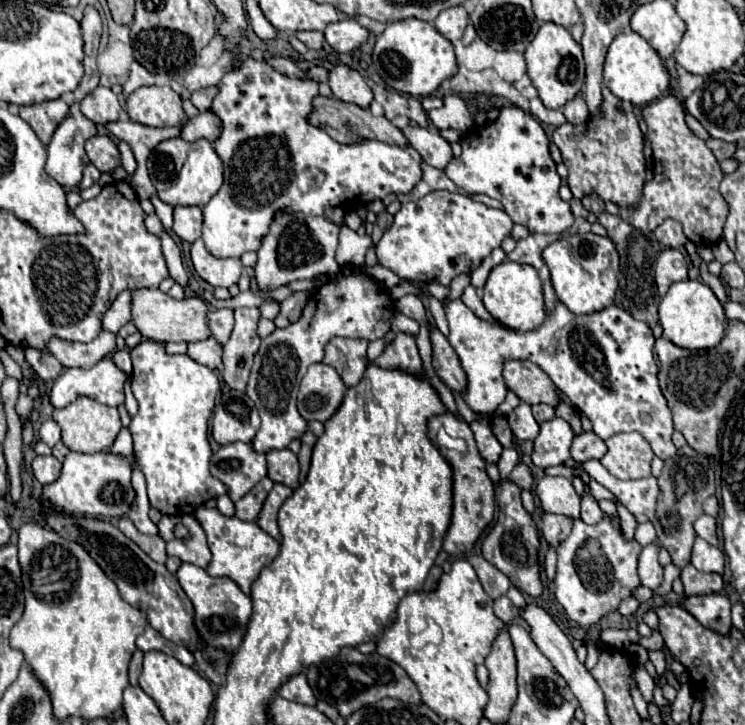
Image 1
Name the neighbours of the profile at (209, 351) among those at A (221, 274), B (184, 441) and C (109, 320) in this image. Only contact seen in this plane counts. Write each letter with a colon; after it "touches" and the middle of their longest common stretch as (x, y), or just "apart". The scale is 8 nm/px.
A: apart
B: touches (201, 363)
C: apart

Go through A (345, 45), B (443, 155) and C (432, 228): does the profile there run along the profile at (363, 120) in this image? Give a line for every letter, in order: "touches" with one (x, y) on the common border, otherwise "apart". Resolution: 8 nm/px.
A: apart
B: touches (405, 136)
C: apart

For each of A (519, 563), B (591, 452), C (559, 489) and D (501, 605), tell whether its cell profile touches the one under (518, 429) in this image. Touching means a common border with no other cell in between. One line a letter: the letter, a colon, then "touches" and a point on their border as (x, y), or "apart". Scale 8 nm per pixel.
A: apart
B: apart
C: apart
D: apart

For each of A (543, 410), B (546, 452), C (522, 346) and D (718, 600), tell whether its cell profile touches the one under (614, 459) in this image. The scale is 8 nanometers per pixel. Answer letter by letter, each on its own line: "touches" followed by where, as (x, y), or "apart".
A: apart
B: apart
C: touches (640, 434)
D: apart

